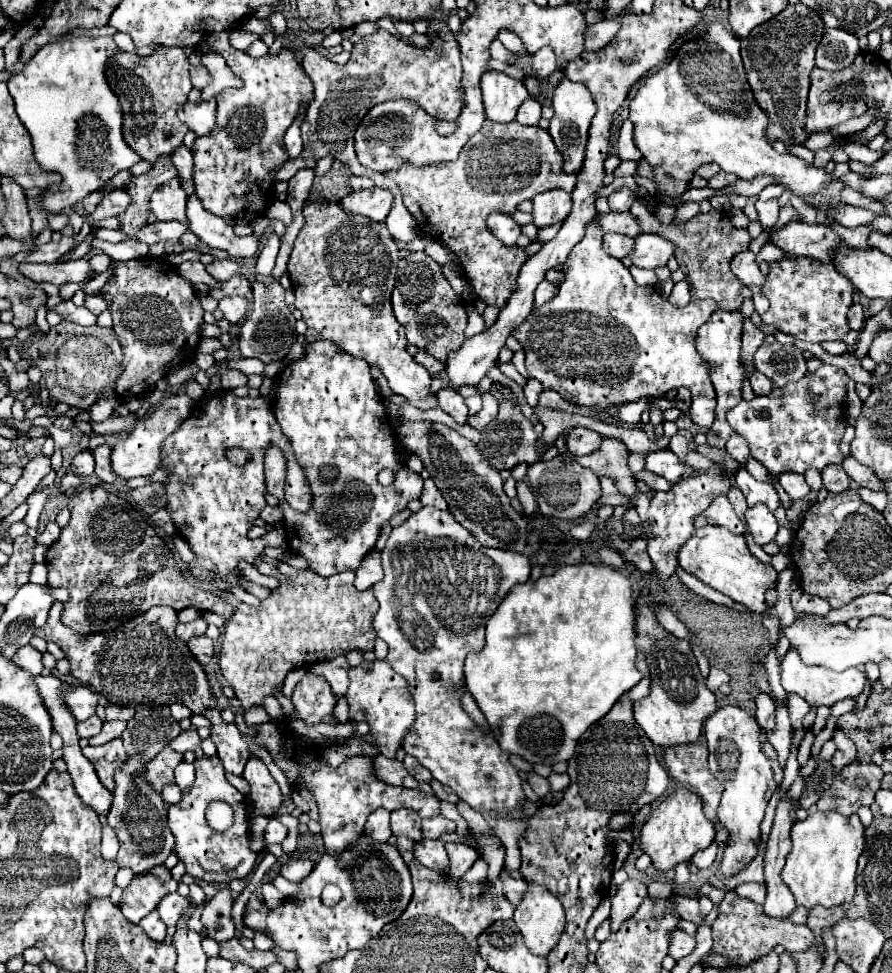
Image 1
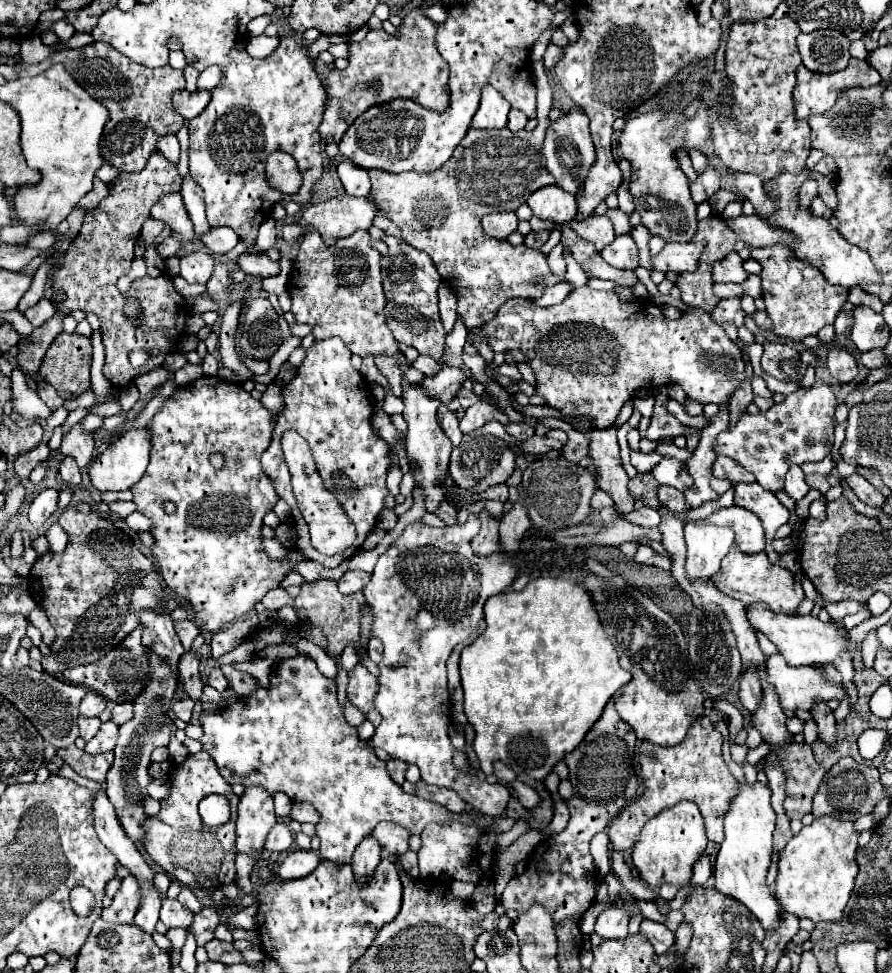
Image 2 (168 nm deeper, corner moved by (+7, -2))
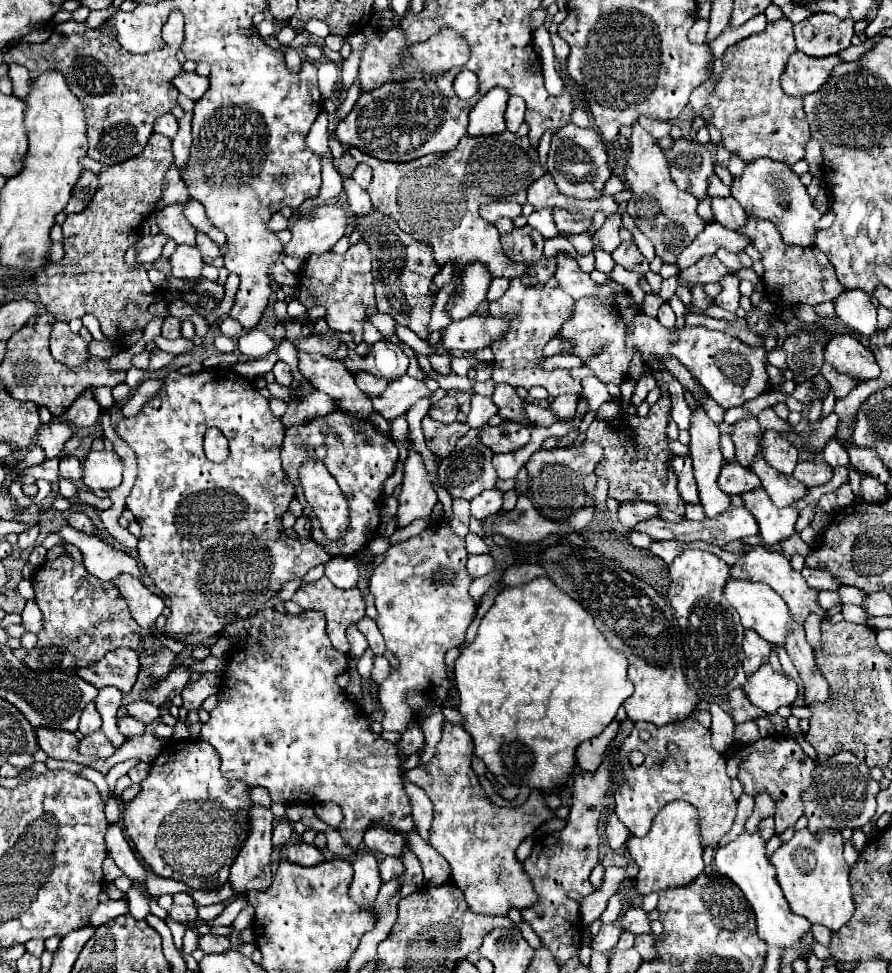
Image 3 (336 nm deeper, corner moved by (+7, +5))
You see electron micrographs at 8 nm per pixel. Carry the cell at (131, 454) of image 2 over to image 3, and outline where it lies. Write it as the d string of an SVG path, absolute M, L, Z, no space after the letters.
M115 450L89 452L83 464L83 482L89 490L111 490L121 484L123 458Z

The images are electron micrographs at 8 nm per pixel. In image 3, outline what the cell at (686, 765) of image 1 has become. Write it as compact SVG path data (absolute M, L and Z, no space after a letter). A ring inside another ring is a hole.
M693 716L661 728L655 728L647 722L637 722L621 744L621 770L625 782L615 792L615 814L629 828L631 836L645 836L659 808L673 800L685 800L699 808L703 846L715 848L719 840L731 830L737 814L737 802L731 794L727 760L713 748L709 728L703 728ZM641 730L647 730L651 734L647 742L639 738ZM633 750L645 754L645 762L641 766L631 766L629 754Z

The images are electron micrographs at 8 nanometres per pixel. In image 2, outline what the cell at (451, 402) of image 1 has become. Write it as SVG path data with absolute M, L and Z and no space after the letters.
M441 405L441 407L439 407L439 413L437 413L437 419L439 419L439 425L441 425L443 433L451 439L451 443L453 443L453 445L459 445L463 433L461 433L461 429L459 429L459 421L457 421L455 413L451 413L445 405Z

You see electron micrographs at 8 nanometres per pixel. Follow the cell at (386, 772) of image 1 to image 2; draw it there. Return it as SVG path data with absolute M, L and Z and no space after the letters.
M391 757L391 759L387 761L387 771L389 771L391 779L393 779L395 783L399 783L399 785L401 785L401 773L405 773L405 771L407 771L407 763L405 763L405 761L401 761L401 759Z

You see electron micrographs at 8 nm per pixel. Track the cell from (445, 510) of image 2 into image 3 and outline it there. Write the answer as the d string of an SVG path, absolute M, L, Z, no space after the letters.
M453 500L453 516L449 524L457 534L467 532L469 528L469 502L467 500Z

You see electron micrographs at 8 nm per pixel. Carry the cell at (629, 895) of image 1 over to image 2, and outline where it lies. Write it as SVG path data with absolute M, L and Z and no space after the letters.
M627 905L619 907L609 907L605 909L595 923L595 933L603 939L623 939L627 937L627 923L629 923L629 913L627 913Z

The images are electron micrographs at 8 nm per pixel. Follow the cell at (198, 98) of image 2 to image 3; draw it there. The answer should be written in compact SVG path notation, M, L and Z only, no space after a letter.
M181 72L179 76L175 76L173 80L175 88L185 94L189 100L197 102L207 90L209 90L209 78L205 76L199 76L199 74L187 74L187 72Z

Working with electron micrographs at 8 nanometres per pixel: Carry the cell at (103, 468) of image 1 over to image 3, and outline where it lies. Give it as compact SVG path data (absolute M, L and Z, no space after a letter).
M87 390L75 400L75 404L71 404L71 408L61 416L61 420L65 420L77 432L81 432L91 428L97 422L99 414L101 414L101 406L93 400L91 390Z

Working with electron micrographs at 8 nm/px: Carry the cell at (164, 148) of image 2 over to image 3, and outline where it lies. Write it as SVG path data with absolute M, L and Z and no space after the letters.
M165 114L165 116L159 116L155 120L155 132L157 134L163 134L163 136L173 140L177 130L179 130L179 124L177 124L177 118L173 114Z

